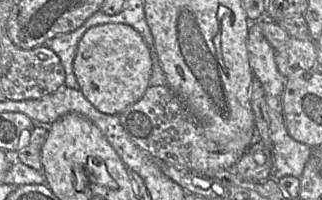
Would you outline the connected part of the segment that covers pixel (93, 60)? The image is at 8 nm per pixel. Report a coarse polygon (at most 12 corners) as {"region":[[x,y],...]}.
{"region":[[130,25],[92,26],[73,71],[84,97],[119,115],[150,86]]}

